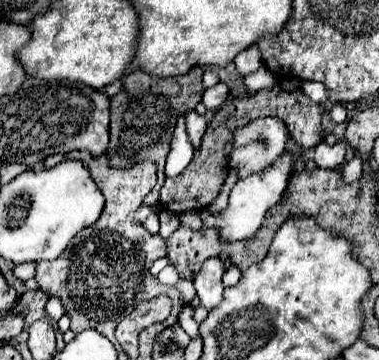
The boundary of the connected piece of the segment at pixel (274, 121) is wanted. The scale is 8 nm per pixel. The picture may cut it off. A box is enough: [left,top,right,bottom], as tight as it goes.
[229,118,287,178]

